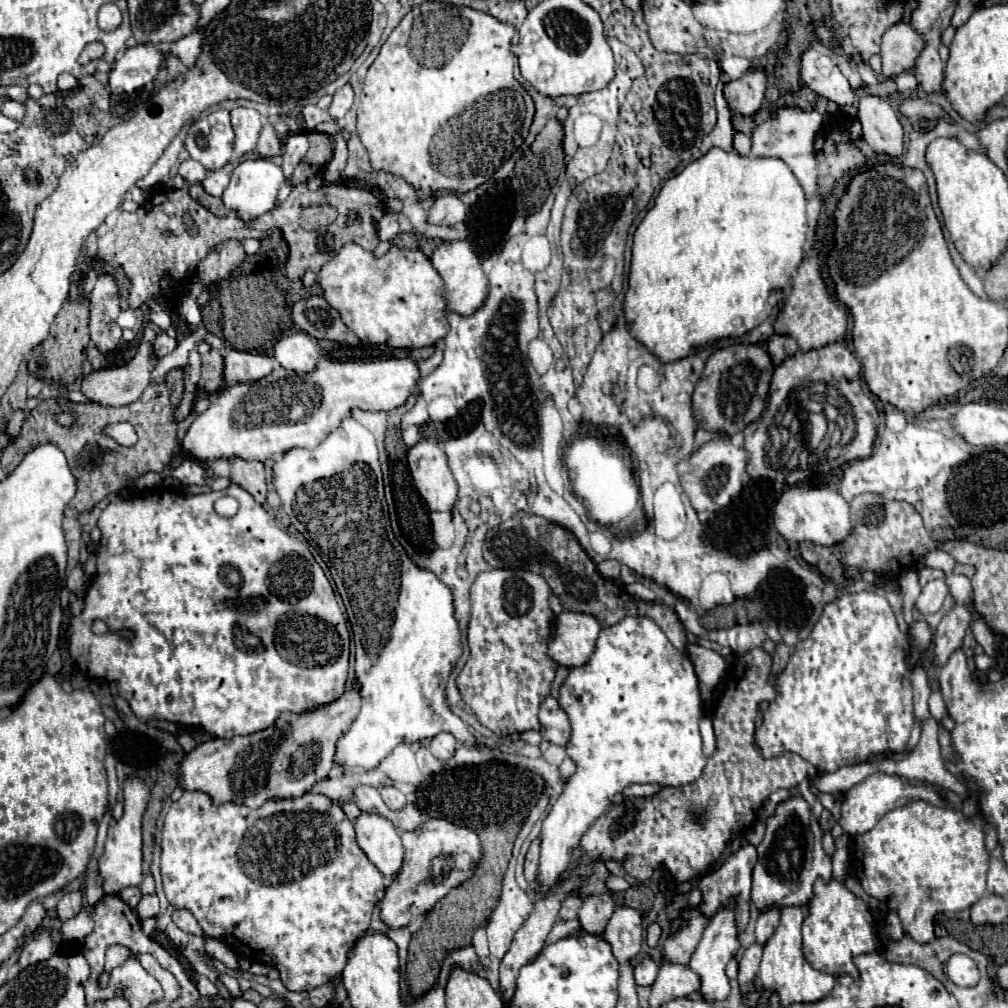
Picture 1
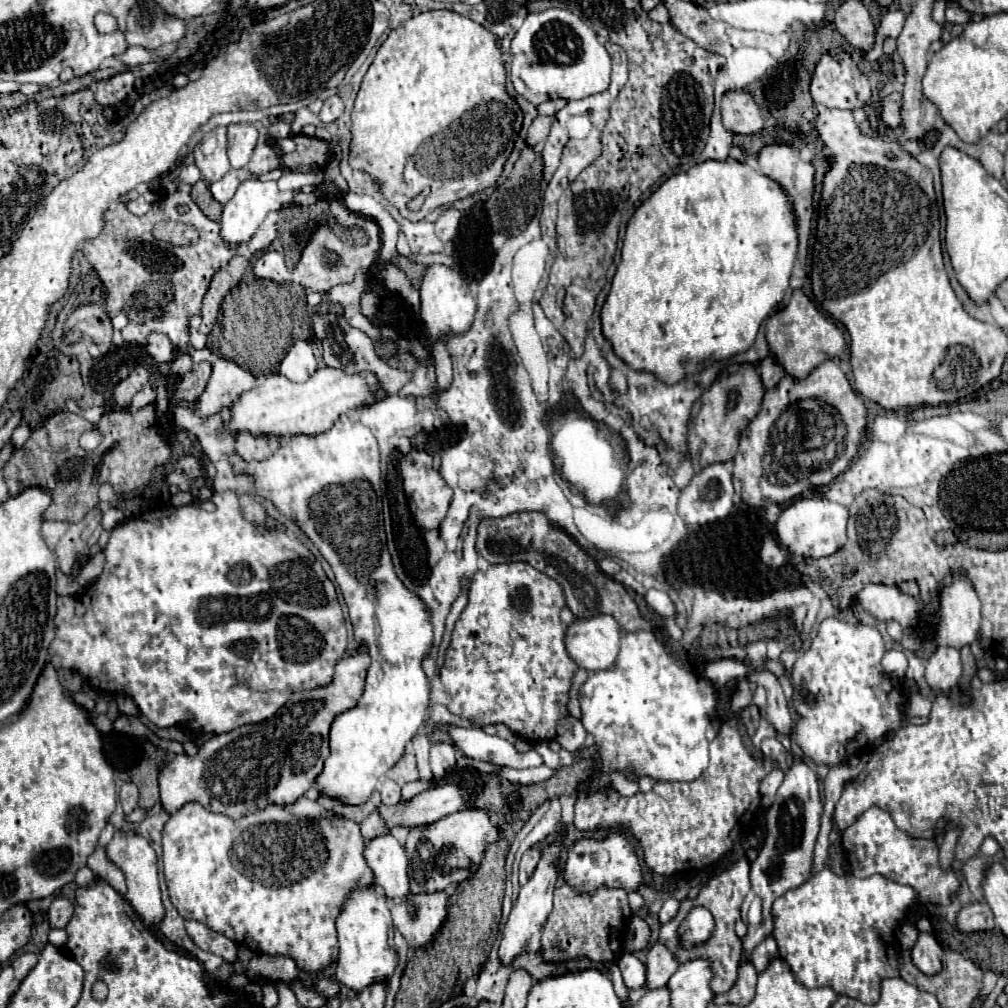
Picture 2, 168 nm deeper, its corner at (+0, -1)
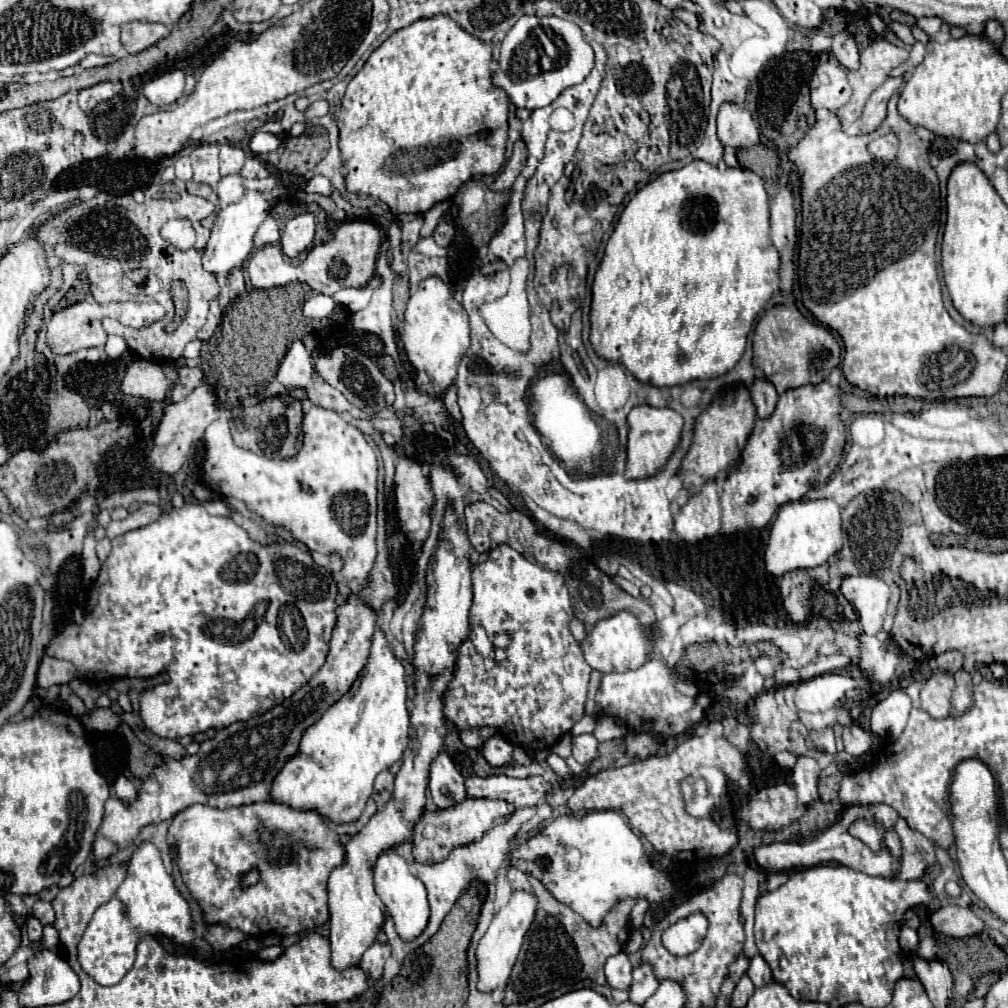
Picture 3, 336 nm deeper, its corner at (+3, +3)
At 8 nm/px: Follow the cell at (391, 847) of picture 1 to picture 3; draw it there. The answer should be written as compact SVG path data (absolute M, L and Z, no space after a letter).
M390 849L390 851L384 851L376 861L374 885L376 885L376 893L380 895L382 903L388 909L390 917L394 919L394 927L396 927L396 933L400 935L400 939L406 939L406 941L416 939L426 929L426 923L430 917L430 905L426 899L424 883L418 877L414 877L410 873L408 863L396 851Z

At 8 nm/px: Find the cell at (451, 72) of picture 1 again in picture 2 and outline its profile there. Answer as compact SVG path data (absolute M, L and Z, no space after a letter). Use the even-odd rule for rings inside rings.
M427 11L421 13L417 17L411 17L409 21L403 23L403 27L397 27L395 31L389 33L389 37L383 41L383 45L379 47L363 83L361 89L357 93L355 99L355 107L351 113L351 133L353 133L353 141L351 141L351 153L349 153L349 165L353 169L365 171L369 173L373 179L381 181L381 191L383 195L399 209L399 213L409 219L409 221L421 221L427 217L427 213L431 213L435 207L441 205L451 205L457 199L469 197L473 193L485 191L487 187L491 187L497 177L503 171L503 165L507 161L507 157L513 151L515 145L515 137L521 129L521 121L523 121L523 111L521 107L515 103L515 99L505 91L507 85L507 69L505 69L505 61L503 61L503 53L501 53L501 43L497 39L497 35L493 35L491 31L487 31L485 27L481 27L479 23L473 23L469 17L463 17L455 11ZM419 193L425 193L425 203L417 213L411 213L407 209L409 199L417 197Z

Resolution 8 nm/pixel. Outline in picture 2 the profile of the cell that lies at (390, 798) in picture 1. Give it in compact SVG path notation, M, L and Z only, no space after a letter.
M383 779L381 781L379 793L381 793L381 801L385 805L395 805L401 799L401 787L395 781L391 781L391 779Z

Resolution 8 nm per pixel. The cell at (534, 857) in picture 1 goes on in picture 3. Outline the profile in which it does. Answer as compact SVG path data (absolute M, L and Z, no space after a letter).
M510 869L508 881L514 891L530 891L538 899L538 911L534 915L534 923L530 925L530 931L526 933L526 939L522 943L522 951L514 963L512 975L508 979L504 1001L506 1005L512 1003L526 1003L534 997L548 995L550 991L576 985L580 981L594 981L598 985L606 985L604 979L604 963L608 957L622 951L624 943L628 941L628 915L634 907L632 899L620 901L604 919L602 927L590 927L578 913L574 913L564 903L556 901L548 889L534 877Z

